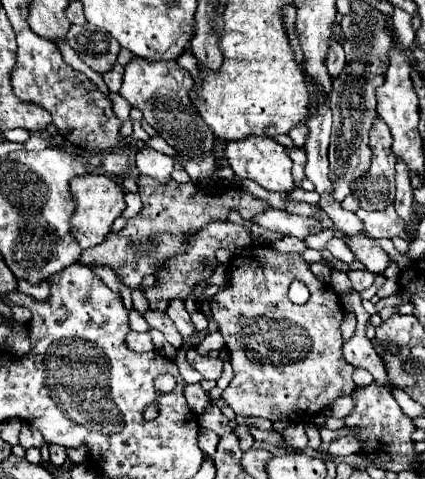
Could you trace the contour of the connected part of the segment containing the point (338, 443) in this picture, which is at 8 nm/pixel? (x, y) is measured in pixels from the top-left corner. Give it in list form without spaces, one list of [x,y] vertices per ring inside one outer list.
[[[346,435],[346,437],[332,441],[328,453],[330,455],[352,455],[352,453],[360,453],[360,445],[362,445],[362,441],[358,437]]]

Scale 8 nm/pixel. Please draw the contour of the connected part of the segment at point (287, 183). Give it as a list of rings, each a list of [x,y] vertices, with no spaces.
[[[246,137],[240,141],[230,141],[226,145],[226,159],[232,171],[236,173],[236,177],[250,179],[268,191],[290,193],[296,187],[294,177],[292,177],[292,159],[288,157],[286,147],[278,145],[270,137]]]

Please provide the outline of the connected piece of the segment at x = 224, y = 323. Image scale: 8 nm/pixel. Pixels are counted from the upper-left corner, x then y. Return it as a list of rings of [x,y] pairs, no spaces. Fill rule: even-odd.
[[[260,247],[260,255],[250,249],[250,263],[234,261],[230,269],[232,287],[220,287],[218,295],[212,301],[214,321],[218,323],[220,333],[224,335],[232,367],[234,379],[230,387],[224,389],[224,403],[240,417],[264,417],[272,423],[276,421],[294,421],[306,423],[324,407],[334,403],[342,395],[350,395],[356,389],[352,379],[354,365],[350,365],[342,355],[342,335],[340,321],[344,317],[344,309],[340,307],[340,299],[336,291],[330,291],[330,285],[318,281],[300,253],[282,255],[272,247]],[[298,279],[310,289],[310,299],[306,305],[294,305],[288,299],[290,283]]]

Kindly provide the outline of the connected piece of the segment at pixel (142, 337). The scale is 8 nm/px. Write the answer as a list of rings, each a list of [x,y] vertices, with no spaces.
[[[134,331],[128,333],[128,337],[126,337],[126,347],[128,347],[130,351],[138,351],[138,353],[142,353],[142,351],[152,351],[152,349],[154,349],[150,333],[134,333]]]

